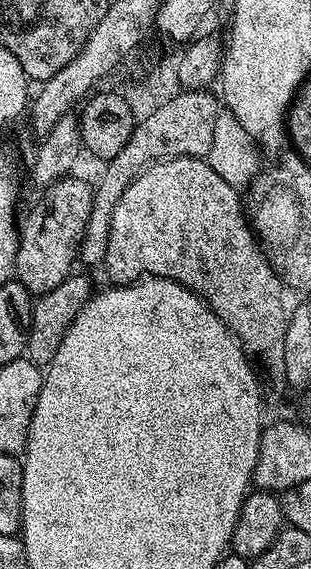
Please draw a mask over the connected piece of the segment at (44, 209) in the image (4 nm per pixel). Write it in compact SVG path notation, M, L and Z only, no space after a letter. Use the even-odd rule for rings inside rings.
M67 176L45 187L42 199L30 210L26 219L21 219L18 235L17 281L31 295L41 296L52 292L59 284L75 273L79 261L78 249L88 228L88 216L92 216L94 186L82 178Z

